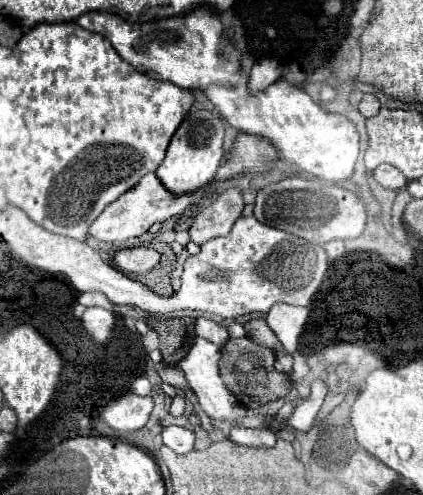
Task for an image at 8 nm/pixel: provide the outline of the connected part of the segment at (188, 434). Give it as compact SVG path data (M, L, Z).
M167 426L161 432L161 440L167 448L171 448L177 454L189 452L193 450L193 442L195 442L195 434L183 426Z

